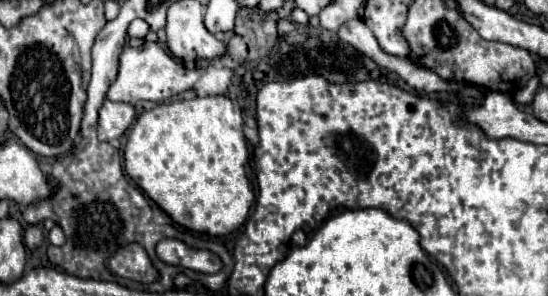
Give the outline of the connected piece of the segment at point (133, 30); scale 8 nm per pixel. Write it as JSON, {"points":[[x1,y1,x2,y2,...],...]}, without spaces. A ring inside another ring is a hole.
{"points":[[136,19,136,21,132,21,130,27,128,27,128,37,142,37,142,39,144,39,144,35,146,35,148,31,150,31,148,23,142,21,142,19]]}

